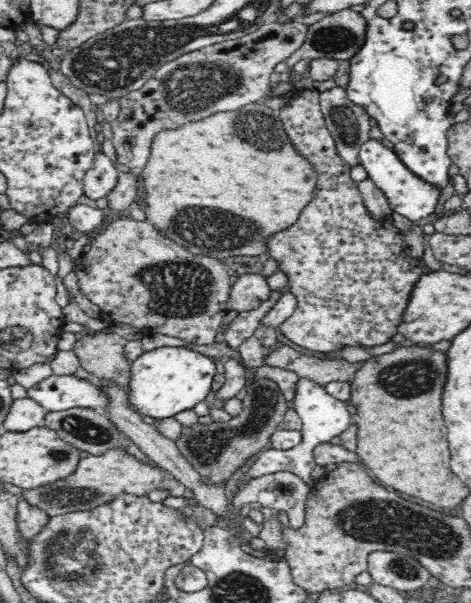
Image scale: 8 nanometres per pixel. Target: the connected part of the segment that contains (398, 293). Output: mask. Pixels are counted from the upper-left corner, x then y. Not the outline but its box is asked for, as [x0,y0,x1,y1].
[267,89,426,351]

